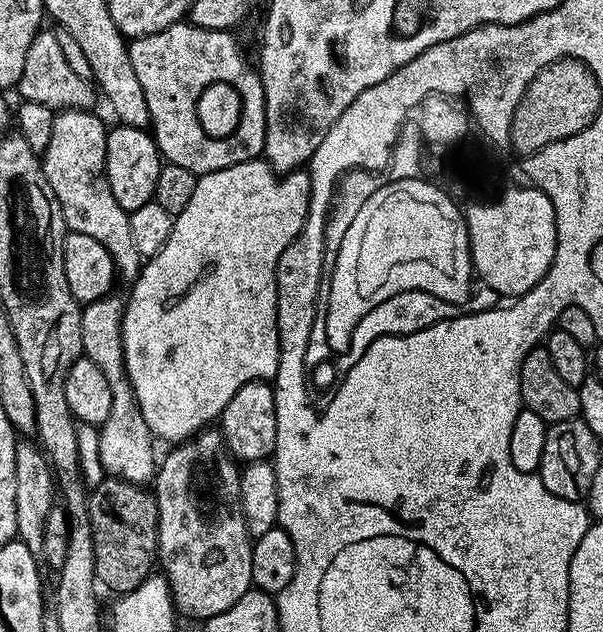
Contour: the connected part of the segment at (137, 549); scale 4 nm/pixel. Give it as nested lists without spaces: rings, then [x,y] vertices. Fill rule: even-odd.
[[[102,477],[94,491],[92,487],[89,492],[88,514],[94,527],[92,541],[95,580],[113,593],[135,591],[156,567],[158,500],[145,486],[123,479]]]

